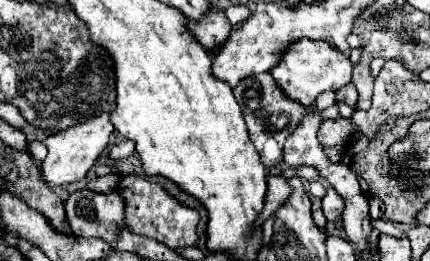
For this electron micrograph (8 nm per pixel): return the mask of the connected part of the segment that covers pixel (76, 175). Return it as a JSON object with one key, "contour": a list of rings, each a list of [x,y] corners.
{"contour":[[[99,114],[93,120],[87,120],[79,126],[61,130],[61,132],[53,134],[51,138],[47,138],[45,146],[49,152],[41,164],[43,182],[51,184],[51,186],[65,186],[65,184],[81,180],[93,168],[93,164],[101,156],[101,152],[107,148],[111,132],[113,132],[113,124],[109,120],[109,114]]]}

